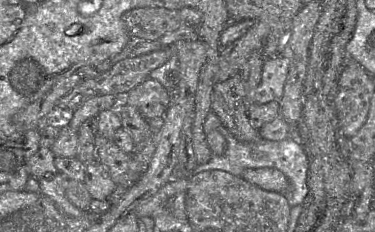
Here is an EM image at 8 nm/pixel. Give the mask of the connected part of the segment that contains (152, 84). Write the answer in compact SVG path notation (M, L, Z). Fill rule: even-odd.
M150 76L124 96L147 120L163 117L171 104L170 91Z

